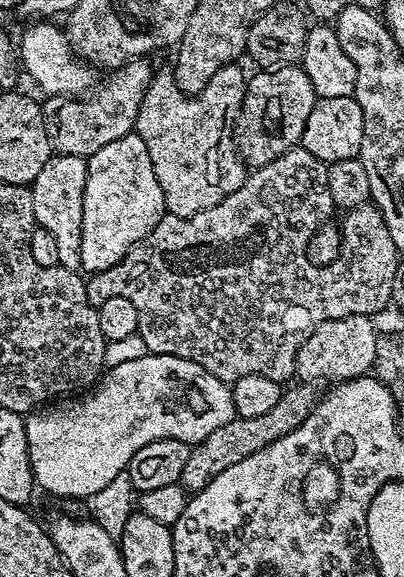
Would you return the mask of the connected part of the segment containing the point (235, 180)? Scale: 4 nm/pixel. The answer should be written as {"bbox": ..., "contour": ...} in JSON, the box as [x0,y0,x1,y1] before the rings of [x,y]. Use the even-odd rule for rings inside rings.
{"bbox":[135,65,247,219],"contour":[[[230,65],[219,69],[219,73],[215,73],[215,77],[211,77],[197,95],[186,95],[181,91],[172,70],[158,70],[143,93],[135,133],[143,137],[143,145],[147,145],[147,153],[151,153],[151,169],[155,169],[159,189],[163,189],[165,210],[170,215],[189,219],[195,213],[203,213],[203,209],[211,209],[211,205],[219,205],[223,197],[231,197],[231,193],[245,183],[247,165],[241,160],[233,139],[233,127],[237,124],[237,112],[243,105],[247,82],[246,72],[239,68]]]}

